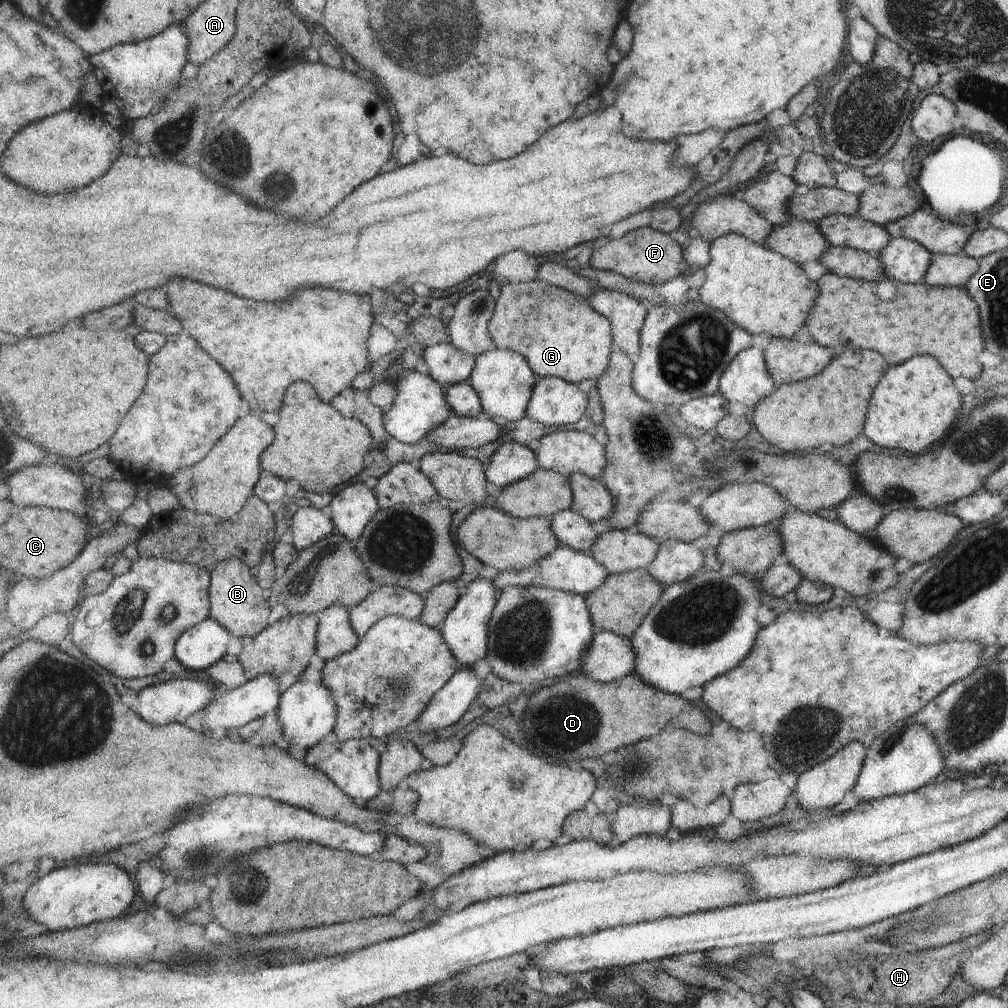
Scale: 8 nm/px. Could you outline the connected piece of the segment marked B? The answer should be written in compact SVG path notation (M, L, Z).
M237 557L225 559L210 571L212 583L210 584L211 618L239 640L243 637L260 635L269 626L271 606L267 591L260 585L259 580L251 576L249 566Z

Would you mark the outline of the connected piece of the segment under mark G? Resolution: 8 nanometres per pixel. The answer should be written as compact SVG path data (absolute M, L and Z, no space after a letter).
M529 282L517 286L509 283L503 286L490 323L490 333L499 349L522 354L541 378L561 377L578 385L587 379L599 379L603 376L612 358L614 332L609 317L597 312L588 299L543 282Z

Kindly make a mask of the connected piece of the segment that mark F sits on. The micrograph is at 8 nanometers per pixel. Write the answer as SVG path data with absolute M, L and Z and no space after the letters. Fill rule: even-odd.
M651 226L639 227L620 239L611 239L608 244L593 254L591 266L602 271L615 271L630 281L654 286L665 284L665 282L673 280L675 276L688 275L690 271L680 242Z

